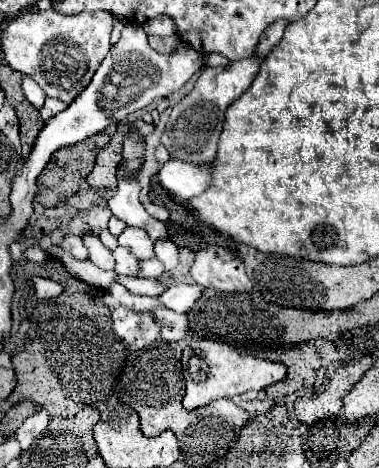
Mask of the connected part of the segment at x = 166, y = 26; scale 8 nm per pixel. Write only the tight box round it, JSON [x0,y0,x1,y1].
[143,17,175,37]

